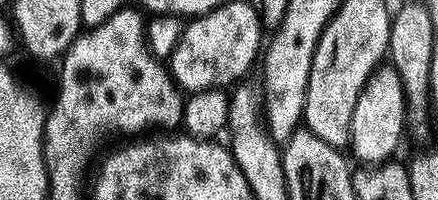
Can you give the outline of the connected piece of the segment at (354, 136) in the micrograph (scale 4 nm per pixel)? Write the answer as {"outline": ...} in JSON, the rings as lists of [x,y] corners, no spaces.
{"outline":[[[392,66],[378,67],[372,72],[364,90],[355,102],[355,114],[351,122],[351,152],[358,156],[360,163],[372,166],[390,159],[389,156],[401,144],[401,135],[407,132],[407,109],[401,75]]]}

